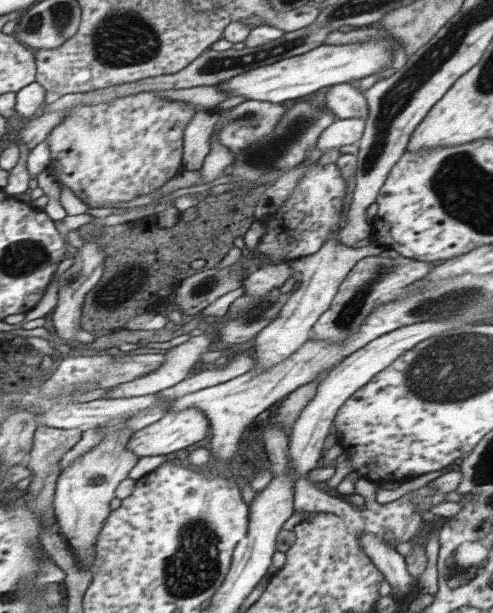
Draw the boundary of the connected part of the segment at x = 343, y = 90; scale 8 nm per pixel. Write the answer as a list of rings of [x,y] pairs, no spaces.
[[[351,83],[335,84],[321,99],[325,106],[337,116],[337,119],[367,118],[369,109],[365,95]]]

